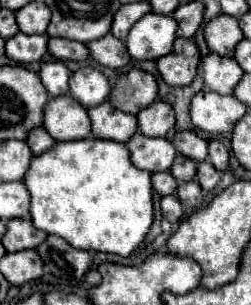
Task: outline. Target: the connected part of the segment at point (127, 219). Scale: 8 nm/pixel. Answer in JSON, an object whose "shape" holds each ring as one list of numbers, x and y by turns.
{"shape":[[84,138,56,142,40,156,32,156,24,176,30,192,30,218,34,228,64,238,80,250,128,256,150,230,152,182,150,174,132,166,126,144]]}

